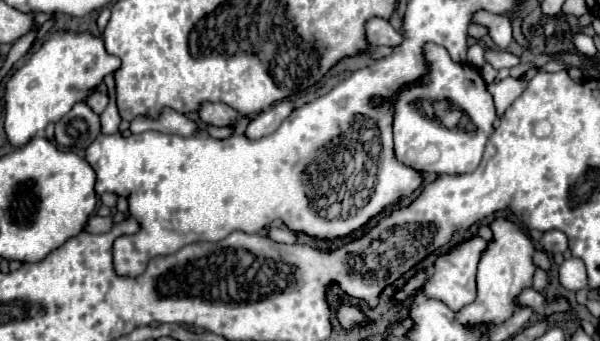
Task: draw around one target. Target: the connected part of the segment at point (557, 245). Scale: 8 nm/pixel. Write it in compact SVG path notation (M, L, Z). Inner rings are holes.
M549 230L549 232L545 232L545 234L541 236L539 244L541 244L541 248L543 248L547 254L557 254L557 252L563 254L563 252L567 250L567 238L565 238L565 234L559 232L559 230Z

